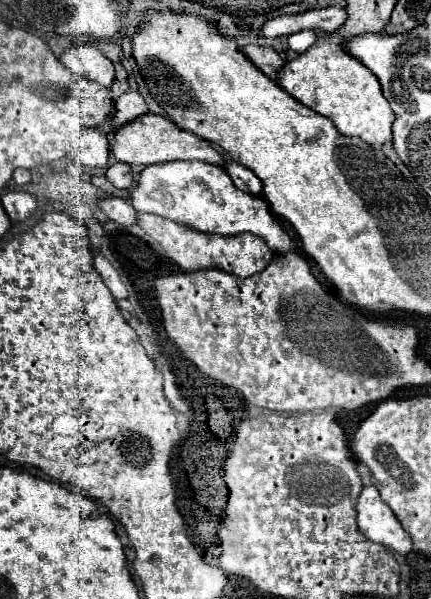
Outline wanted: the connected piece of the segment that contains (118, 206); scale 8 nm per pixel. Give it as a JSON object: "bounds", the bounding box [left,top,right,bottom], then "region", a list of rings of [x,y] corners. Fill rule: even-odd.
{"bounds":[100,196,136,226],"region":[[[108,196],[104,200],[100,200],[100,208],[102,212],[122,224],[122,226],[130,226],[130,224],[136,224],[136,210],[132,208],[132,204],[128,204],[124,198],[116,198],[116,196]]]}

